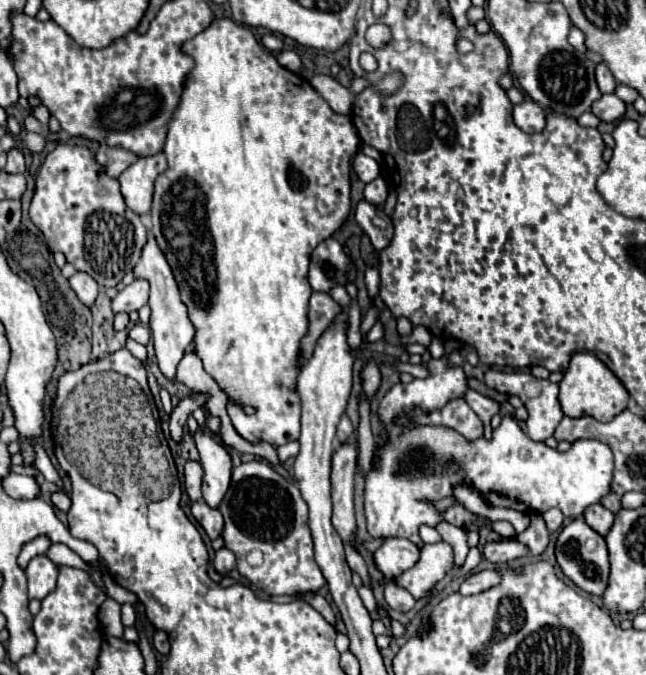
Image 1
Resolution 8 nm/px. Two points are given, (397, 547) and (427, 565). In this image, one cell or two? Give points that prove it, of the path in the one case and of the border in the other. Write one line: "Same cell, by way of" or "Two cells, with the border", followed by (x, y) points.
Two cells, with the border (395, 579), (399, 578), (406, 570), (409, 570), (418, 562), (421, 552), (420, 544)

